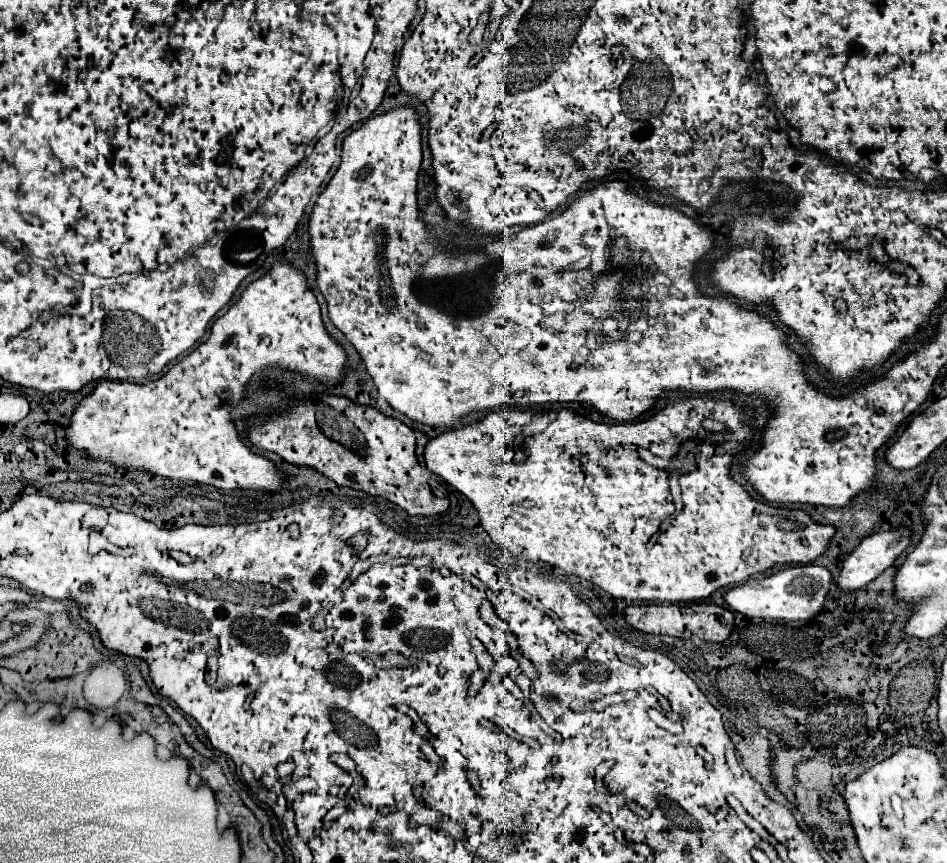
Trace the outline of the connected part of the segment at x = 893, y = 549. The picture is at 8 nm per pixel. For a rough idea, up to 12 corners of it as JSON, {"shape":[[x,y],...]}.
{"shape":[[879,532],[843,562],[837,586],[857,592],[909,546],[911,532]]}

